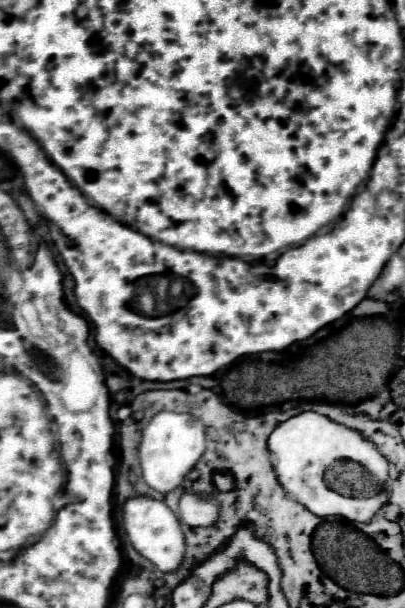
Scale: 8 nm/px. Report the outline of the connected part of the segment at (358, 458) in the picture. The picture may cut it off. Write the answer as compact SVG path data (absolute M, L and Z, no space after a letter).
M309 410L279 422L267 438L267 448L277 480L287 496L319 518L339 516L347 522L369 524L389 500L389 464L377 444L359 434L359 430L339 424L319 412Z

